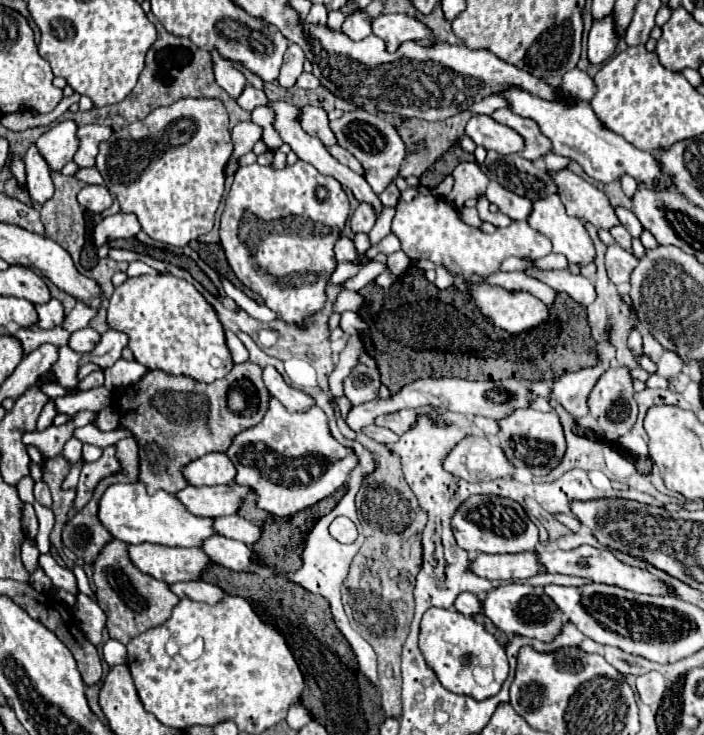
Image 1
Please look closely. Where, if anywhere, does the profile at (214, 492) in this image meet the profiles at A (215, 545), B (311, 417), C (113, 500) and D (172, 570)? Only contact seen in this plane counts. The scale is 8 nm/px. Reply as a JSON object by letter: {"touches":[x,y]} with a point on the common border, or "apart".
{"A":"apart","B":{"touches":[243,485]},"C":{"touches":[190,512]},"D":"apart"}

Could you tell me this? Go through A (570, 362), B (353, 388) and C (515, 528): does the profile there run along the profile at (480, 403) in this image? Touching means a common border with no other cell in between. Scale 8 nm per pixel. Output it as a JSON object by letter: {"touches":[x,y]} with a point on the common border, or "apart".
{"A":{"touches":[434,377]},"B":{"touches":[365,401]},"C":"apart"}

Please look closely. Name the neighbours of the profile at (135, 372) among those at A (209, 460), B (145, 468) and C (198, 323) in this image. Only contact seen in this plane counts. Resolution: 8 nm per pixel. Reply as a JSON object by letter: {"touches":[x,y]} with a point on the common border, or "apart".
{"A":"apart","B":{"touches":[132,383]},"C":{"touches":[142,364]}}

